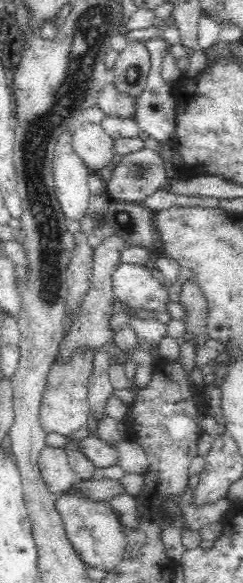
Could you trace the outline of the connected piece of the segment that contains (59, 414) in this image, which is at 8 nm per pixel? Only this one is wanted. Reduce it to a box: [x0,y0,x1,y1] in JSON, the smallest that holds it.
[39,350,93,437]

